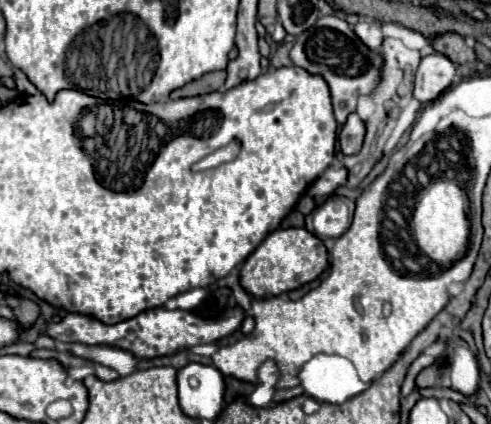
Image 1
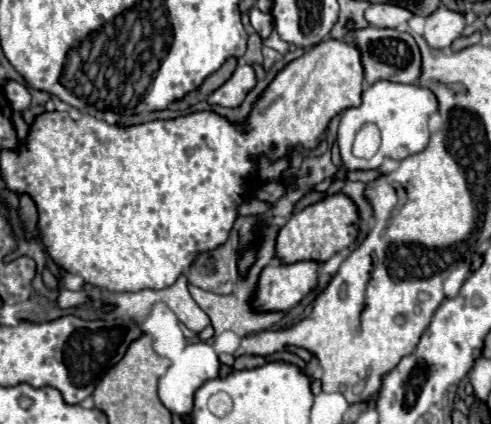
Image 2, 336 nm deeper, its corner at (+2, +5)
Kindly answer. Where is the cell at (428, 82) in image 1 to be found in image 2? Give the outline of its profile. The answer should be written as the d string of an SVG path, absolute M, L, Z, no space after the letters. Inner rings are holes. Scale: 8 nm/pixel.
M444 5L436 9L436 13L426 17L426 27L424 27L424 39L428 41L430 47L434 49L446 49L450 43L462 35L466 27L466 15L452 11Z

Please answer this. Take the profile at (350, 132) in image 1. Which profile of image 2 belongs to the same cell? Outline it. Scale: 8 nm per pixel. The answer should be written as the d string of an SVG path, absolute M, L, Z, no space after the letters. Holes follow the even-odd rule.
M376 81L376 85L370 85L362 93L362 103L358 107L350 107L342 113L340 127L338 127L338 145L340 145L340 155L342 155L342 167L338 169L338 177L344 177L350 171L368 171L368 169L378 169L384 159L404 159L408 155L420 153L426 149L430 141L430 131L428 131L428 119L432 113L438 111L438 101L436 95L430 89L424 89L420 85L404 85L404 83L392 83L392 81ZM374 123L380 133L382 133L382 145L378 153L372 159L360 159L352 153L352 143L360 127Z

